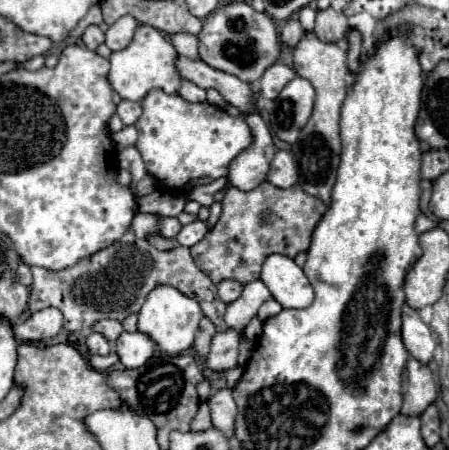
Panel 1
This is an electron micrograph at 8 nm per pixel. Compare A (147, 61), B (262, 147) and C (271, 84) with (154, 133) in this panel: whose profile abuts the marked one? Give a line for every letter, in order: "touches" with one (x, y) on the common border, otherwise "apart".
A: touches (161, 90)
B: touches (245, 147)
C: apart

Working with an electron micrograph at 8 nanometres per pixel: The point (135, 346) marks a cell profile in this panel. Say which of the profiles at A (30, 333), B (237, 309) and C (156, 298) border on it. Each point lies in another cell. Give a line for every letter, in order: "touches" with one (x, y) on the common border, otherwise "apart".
A: apart
B: apart
C: touches (150, 337)

